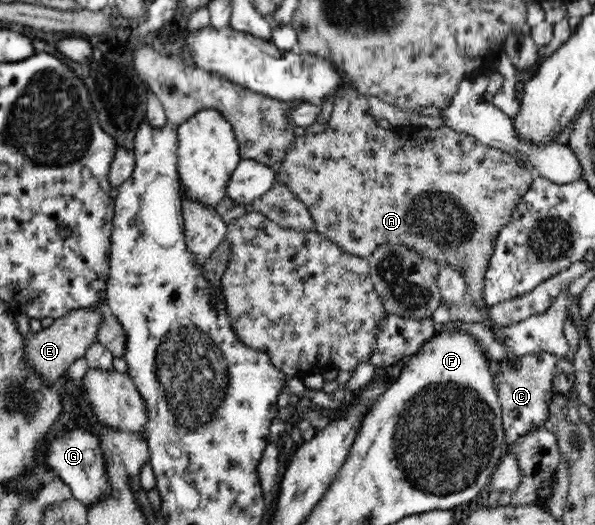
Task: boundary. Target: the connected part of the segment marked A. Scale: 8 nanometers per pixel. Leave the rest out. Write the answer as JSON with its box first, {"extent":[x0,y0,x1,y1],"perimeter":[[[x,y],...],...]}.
{"extent":[274,85,536,309],"perimeter":[[[345,85],[336,92],[334,107],[328,120],[327,128],[320,134],[307,132],[305,135],[299,135],[293,138],[293,142],[288,150],[288,154],[281,163],[281,167],[275,172],[274,181],[281,181],[295,193],[297,199],[303,201],[307,205],[307,209],[315,221],[315,230],[326,236],[333,244],[344,250],[348,255],[357,258],[368,258],[373,254],[377,247],[382,244],[401,244],[413,251],[417,251],[419,255],[427,255],[429,259],[438,263],[447,263],[453,269],[461,269],[461,273],[465,275],[466,292],[469,295],[470,302],[475,303],[481,309],[485,308],[483,281],[488,267],[489,259],[494,251],[494,244],[499,231],[511,220],[512,212],[515,210],[521,197],[528,191],[536,172],[526,166],[520,166],[519,160],[510,153],[504,152],[499,148],[487,146],[472,136],[467,136],[462,132],[455,132],[449,127],[438,127],[429,129],[425,127],[415,127],[411,125],[399,125],[390,129],[382,128],[377,125],[377,119],[369,110],[367,95],[362,95],[354,87]]]}

